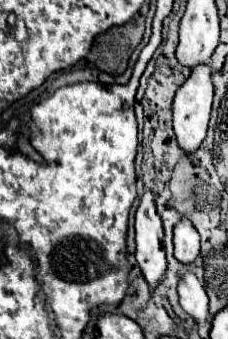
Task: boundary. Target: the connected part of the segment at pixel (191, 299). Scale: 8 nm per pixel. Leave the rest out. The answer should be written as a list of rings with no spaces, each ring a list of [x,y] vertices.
[[[186,273],[178,283],[180,307],[196,319],[196,323],[204,323],[208,319],[208,295],[202,283],[194,273]]]

